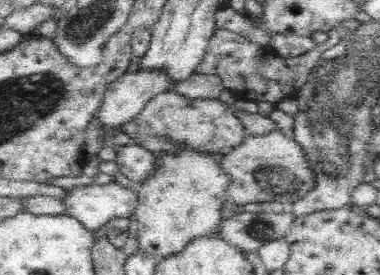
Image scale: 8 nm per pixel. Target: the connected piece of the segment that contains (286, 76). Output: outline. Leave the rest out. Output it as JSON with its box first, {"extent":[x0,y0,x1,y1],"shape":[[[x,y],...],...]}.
{"extent":[195,19,360,107],"shape":[[[346,19],[335,29],[328,33],[329,39],[321,45],[316,45],[311,51],[300,55],[300,57],[278,57],[274,55],[274,50],[266,49],[250,42],[246,37],[226,29],[216,30],[210,37],[206,54],[203,55],[200,65],[196,67],[195,73],[198,75],[219,75],[223,86],[242,100],[267,101],[273,107],[286,98],[296,96],[296,93],[304,87],[312,68],[320,59],[322,53],[340,44],[344,35],[356,32],[360,27],[360,22],[356,19]]]}

